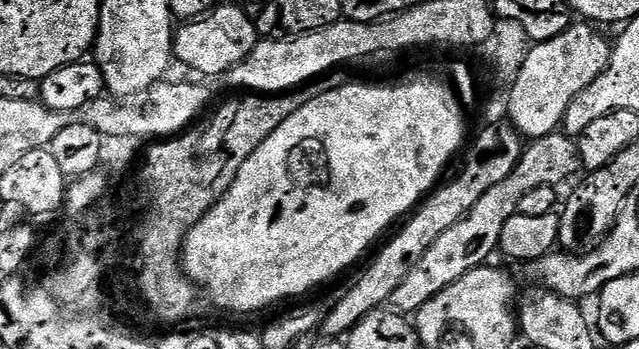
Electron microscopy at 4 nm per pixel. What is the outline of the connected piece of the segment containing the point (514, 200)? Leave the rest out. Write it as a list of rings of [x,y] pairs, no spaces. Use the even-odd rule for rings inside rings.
[[[553,133],[531,140],[525,146],[524,155],[518,161],[514,173],[510,173],[506,181],[498,181],[498,185],[487,191],[478,200],[478,205],[474,205],[474,209],[470,209],[470,213],[458,221],[458,225],[450,225],[450,229],[446,229],[446,233],[442,233],[442,237],[438,237],[438,241],[426,249],[422,261],[410,269],[403,287],[392,294],[391,302],[405,312],[415,312],[427,299],[442,293],[446,285],[454,285],[458,277],[470,273],[476,267],[485,266],[491,260],[488,258],[497,254],[506,221],[519,212],[522,197],[526,197],[530,189],[559,188],[560,183],[566,182],[571,175],[581,174],[581,171],[580,145],[573,136]]]

